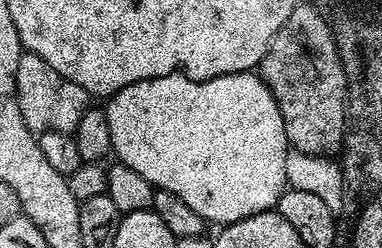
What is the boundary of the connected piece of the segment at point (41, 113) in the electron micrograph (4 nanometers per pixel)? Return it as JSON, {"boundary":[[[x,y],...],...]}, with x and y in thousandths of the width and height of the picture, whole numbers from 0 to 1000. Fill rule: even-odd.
{"boundary":[[[55,214],[42,278],[42,399],[47,435],[58,452],[58,484],[97,544],[120,532],[196,528],[204,484],[215,484],[223,444],[233,440],[236,387],[204,339],[173,323],[110,226],[97,218]]]}

